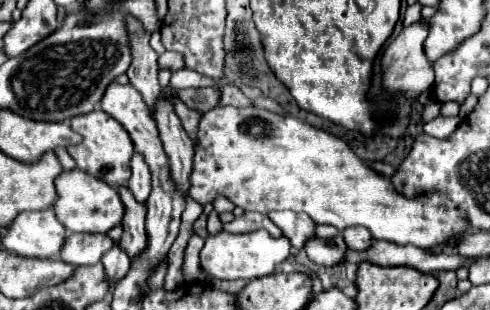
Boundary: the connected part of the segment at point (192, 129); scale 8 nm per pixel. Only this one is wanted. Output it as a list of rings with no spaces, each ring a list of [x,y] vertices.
[[[178,99],[174,101],[174,111],[176,111],[176,115],[180,117],[182,127],[186,129],[186,133],[190,135],[190,139],[194,139],[194,137],[196,137],[196,129],[198,129],[198,121],[200,121],[202,113],[196,111],[196,109],[190,109],[188,105],[184,105],[184,103],[178,101]]]

